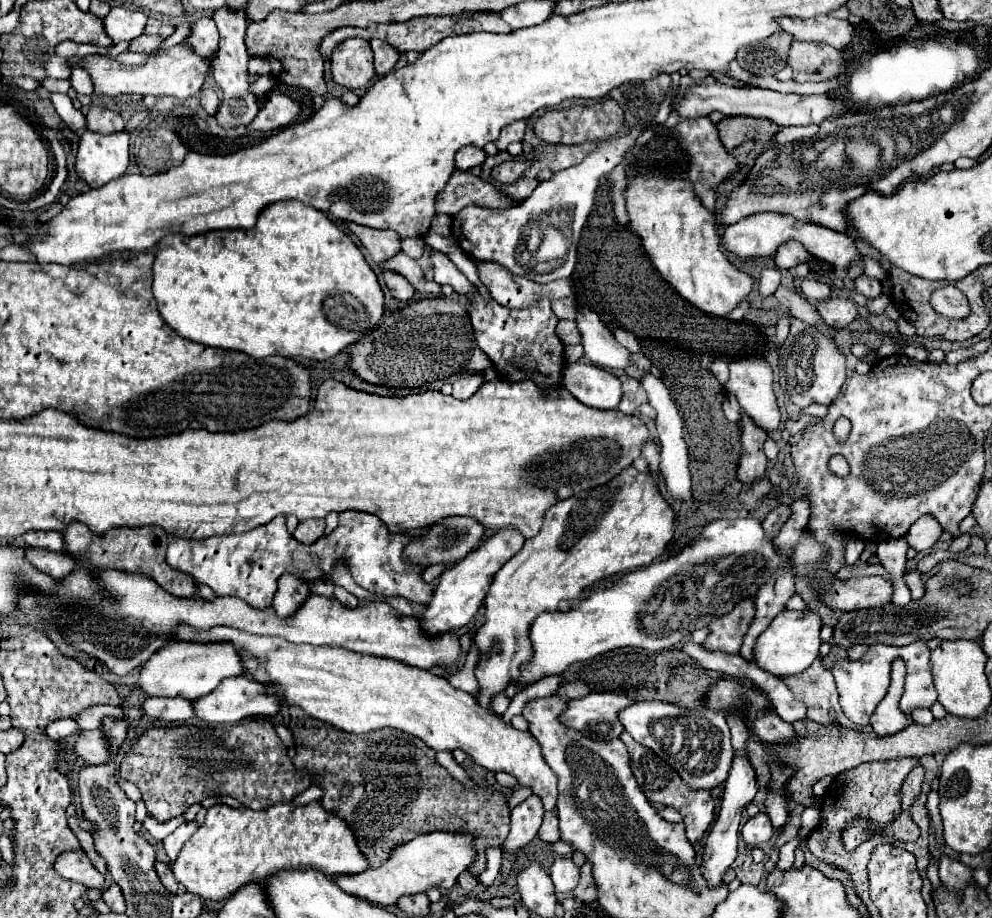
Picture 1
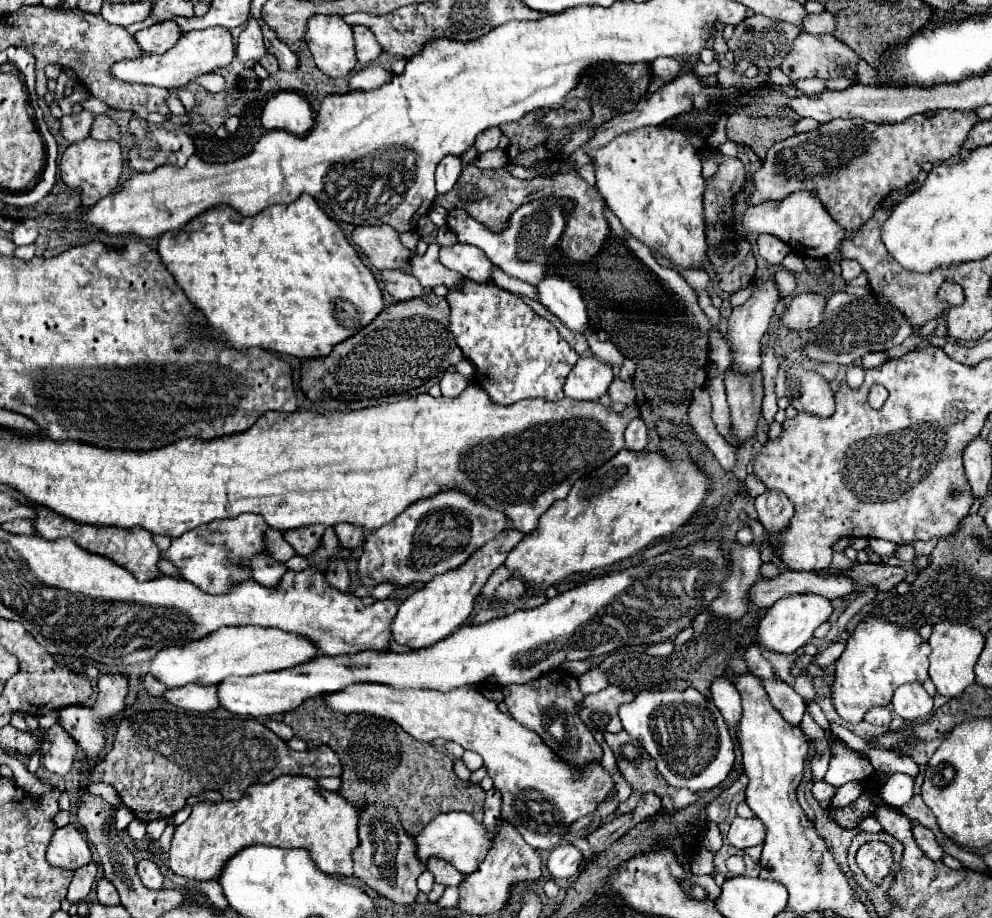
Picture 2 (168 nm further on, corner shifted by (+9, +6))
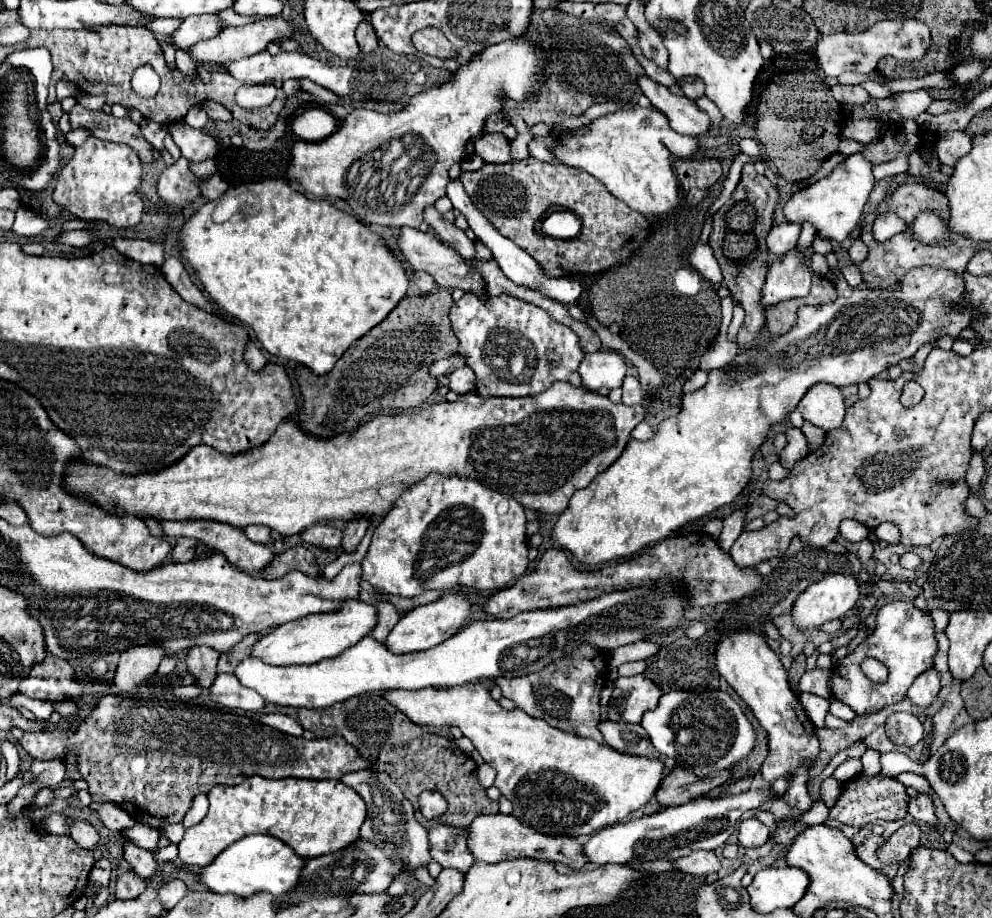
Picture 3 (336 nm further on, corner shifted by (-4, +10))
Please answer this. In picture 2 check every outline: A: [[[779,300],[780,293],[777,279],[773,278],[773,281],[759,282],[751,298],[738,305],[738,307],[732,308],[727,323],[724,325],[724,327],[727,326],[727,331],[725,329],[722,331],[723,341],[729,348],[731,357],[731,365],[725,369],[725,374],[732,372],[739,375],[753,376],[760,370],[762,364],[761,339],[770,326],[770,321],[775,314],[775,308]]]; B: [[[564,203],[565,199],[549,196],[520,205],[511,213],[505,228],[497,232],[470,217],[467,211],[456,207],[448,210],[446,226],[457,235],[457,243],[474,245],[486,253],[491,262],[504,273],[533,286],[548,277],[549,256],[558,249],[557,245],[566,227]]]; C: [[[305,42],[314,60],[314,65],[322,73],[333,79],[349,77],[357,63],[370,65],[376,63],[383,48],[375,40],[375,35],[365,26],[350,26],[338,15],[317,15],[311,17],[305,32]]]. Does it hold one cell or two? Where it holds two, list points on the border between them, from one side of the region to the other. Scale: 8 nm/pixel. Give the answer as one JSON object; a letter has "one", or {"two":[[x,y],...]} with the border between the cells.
{"A":"one","B":"one","C":{"two":[[352,26],[354,49],[358,62]]}}

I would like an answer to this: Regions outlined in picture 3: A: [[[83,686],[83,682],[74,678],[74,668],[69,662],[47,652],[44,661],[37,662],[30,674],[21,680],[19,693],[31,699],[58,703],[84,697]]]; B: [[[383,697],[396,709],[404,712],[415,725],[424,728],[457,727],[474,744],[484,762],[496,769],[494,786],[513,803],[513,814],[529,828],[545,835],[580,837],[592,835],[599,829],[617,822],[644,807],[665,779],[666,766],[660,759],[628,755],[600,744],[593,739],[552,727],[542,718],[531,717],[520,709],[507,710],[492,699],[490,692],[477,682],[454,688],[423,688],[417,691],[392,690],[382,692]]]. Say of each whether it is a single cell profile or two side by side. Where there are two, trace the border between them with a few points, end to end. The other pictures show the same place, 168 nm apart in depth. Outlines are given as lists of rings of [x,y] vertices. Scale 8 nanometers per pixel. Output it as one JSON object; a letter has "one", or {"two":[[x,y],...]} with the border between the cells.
{"A":"one","B":"one"}

